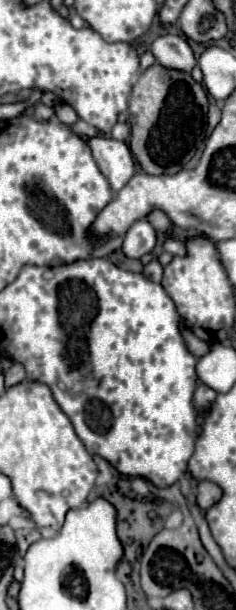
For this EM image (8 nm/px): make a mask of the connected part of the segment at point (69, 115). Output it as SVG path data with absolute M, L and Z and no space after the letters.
M66 103L55 106L55 113L57 118L64 124L72 125L78 120L78 115L72 107L66 105Z

